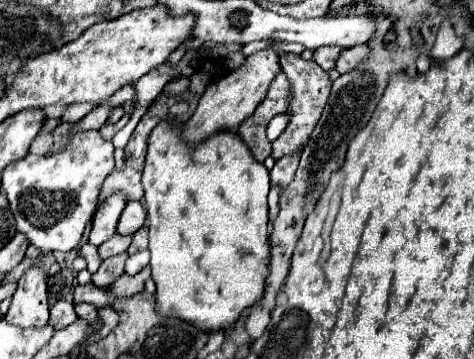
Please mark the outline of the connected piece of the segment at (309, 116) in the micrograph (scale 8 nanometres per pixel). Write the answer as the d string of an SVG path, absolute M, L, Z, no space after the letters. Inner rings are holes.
M286 53L282 59L280 59L280 65L282 65L282 71L286 73L290 85L292 85L292 93L290 93L290 99L288 99L288 111L286 115L290 117L286 129L282 131L282 135L272 143L272 157L274 159L282 159L284 155L290 155L290 153L298 153L306 147L318 119L320 119L320 113L328 101L328 95L330 95L330 77L324 69L320 69L314 61L306 61L302 59L300 55L296 53Z

